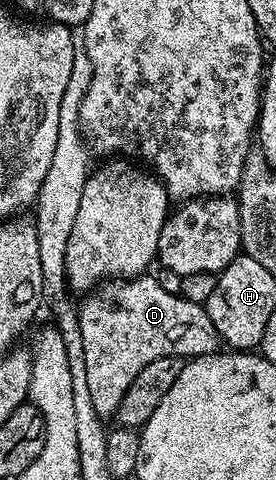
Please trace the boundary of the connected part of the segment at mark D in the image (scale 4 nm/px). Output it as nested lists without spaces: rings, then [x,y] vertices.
[[[139,276],[129,280],[114,280],[93,292],[77,307],[80,340],[84,340],[84,368],[88,371],[88,396],[92,396],[92,408],[96,408],[99,418],[113,419],[118,413],[120,400],[128,392],[132,380],[140,376],[143,368],[148,368],[152,360],[172,356],[189,360],[202,354],[212,354],[219,349],[220,339],[212,320],[208,320],[206,307],[193,303],[181,294],[164,292],[152,276]]]

